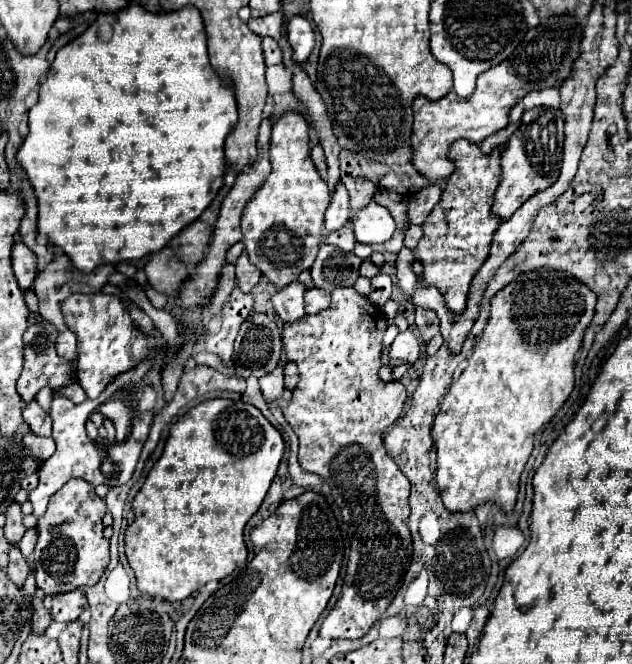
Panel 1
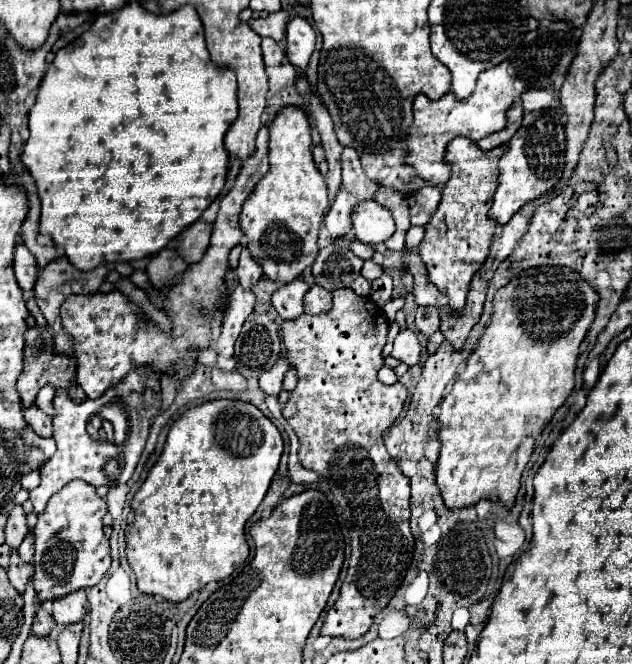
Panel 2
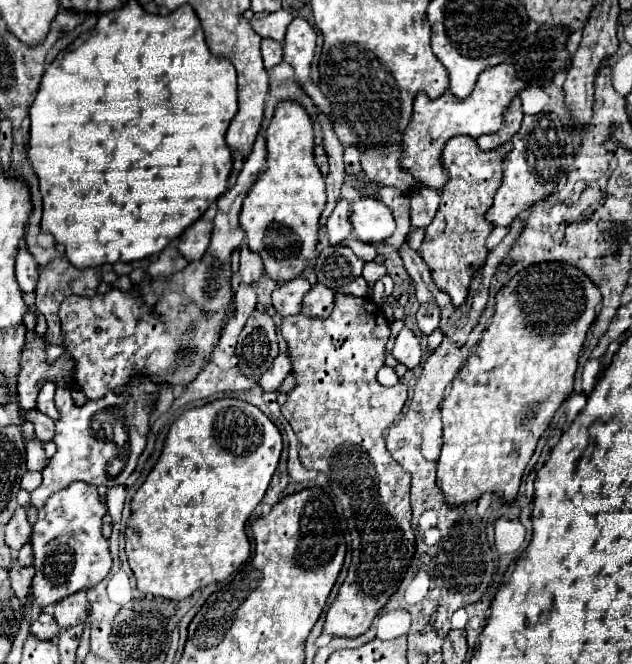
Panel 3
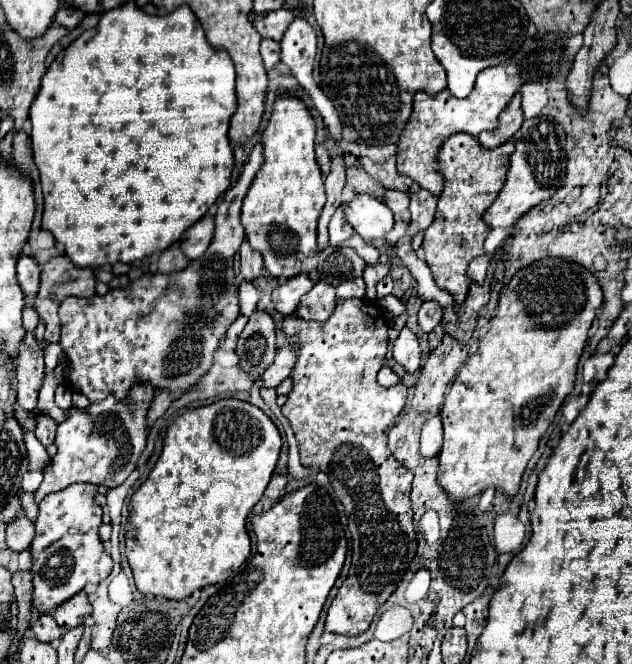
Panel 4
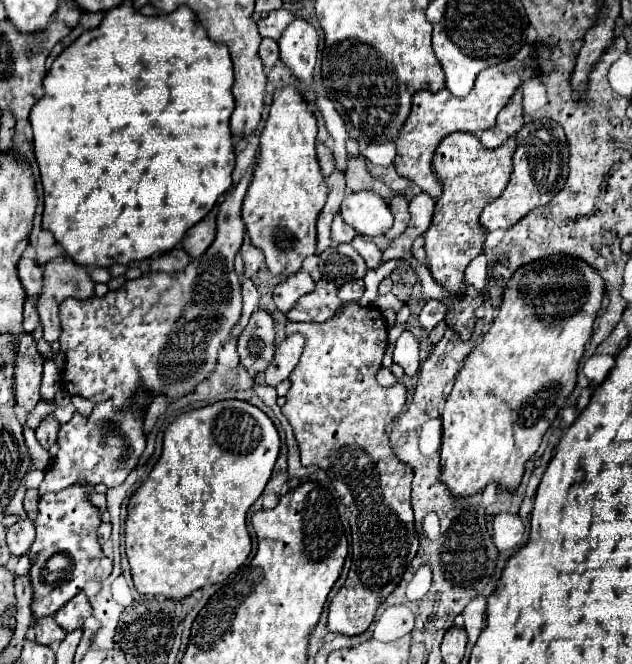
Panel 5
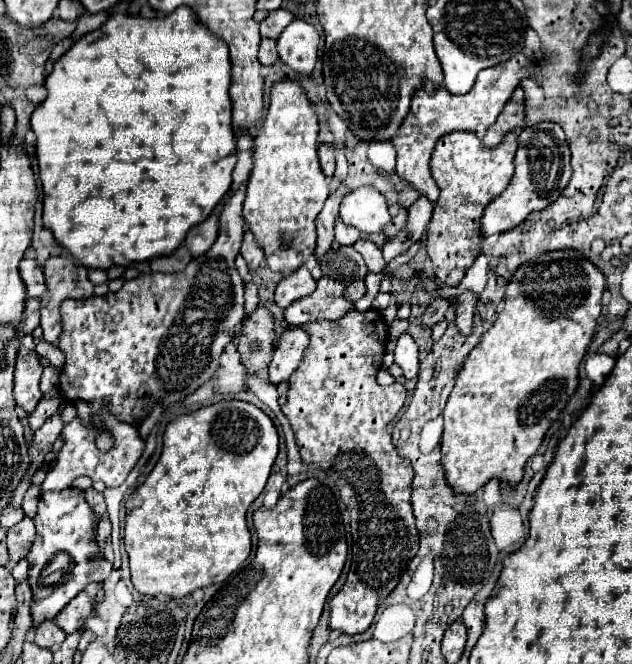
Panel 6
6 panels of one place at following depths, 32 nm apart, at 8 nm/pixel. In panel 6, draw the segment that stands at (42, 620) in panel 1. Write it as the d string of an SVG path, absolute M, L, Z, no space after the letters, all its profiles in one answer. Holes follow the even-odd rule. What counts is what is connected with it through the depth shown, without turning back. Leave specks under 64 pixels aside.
M44 620L44 624L40 624L40 628L36 628L34 642L44 648L56 648L58 644L64 642L64 638L66 638L66 634L52 620Z

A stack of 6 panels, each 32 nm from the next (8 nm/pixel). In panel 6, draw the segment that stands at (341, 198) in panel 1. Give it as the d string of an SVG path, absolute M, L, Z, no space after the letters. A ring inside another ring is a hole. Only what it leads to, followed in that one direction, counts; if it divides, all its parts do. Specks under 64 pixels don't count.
M338 218L336 224L334 224L334 238L336 238L336 244L354 244L356 240L362 238L362 234L356 228L352 228L352 226L346 226Z

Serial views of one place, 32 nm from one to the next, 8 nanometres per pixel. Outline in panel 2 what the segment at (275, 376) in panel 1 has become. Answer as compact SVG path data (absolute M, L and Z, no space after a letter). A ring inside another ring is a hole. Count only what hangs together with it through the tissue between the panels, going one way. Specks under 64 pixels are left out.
M280 358L272 370L264 372L260 376L260 388L266 396L278 396L282 392L282 380L284 380L284 372L288 370L288 360Z

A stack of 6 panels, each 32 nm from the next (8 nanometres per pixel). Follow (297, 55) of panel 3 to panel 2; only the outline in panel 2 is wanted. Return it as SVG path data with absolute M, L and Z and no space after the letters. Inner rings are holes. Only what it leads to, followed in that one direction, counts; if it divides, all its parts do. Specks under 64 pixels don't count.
M294 16L288 22L286 54L288 54L290 64L294 64L300 74L304 72L304 68L310 60L310 54L314 52L314 40L316 40L316 34L314 34L312 26L308 24L308 20L304 20L300 16Z

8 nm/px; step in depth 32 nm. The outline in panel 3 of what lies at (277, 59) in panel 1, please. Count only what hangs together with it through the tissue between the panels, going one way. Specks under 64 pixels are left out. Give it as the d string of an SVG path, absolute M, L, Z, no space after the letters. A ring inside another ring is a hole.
M264 38L262 40L262 58L264 58L264 66L272 68L276 64L282 62L282 46L280 42L272 40L272 38Z

